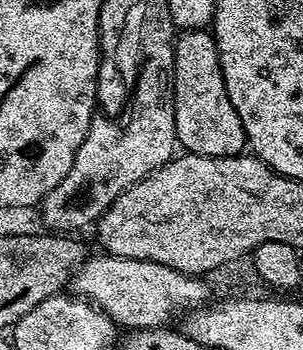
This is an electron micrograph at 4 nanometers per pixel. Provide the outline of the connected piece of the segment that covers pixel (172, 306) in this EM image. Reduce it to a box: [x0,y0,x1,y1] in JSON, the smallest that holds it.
[69,254,208,328]

